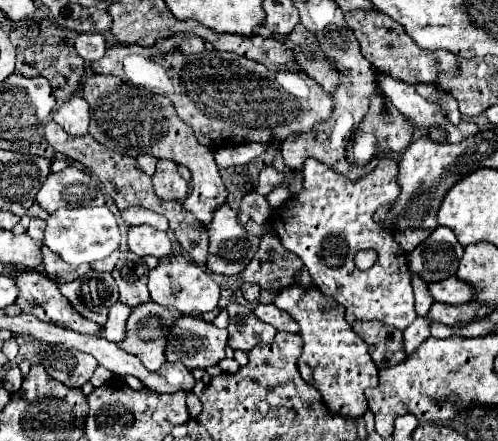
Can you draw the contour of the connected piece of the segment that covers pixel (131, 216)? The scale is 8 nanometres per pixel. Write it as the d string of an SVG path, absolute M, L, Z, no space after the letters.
M128 207L122 211L122 219L126 221L128 227L132 225L150 225L150 227L156 227L160 231L166 231L168 229L168 221L158 215L158 213L152 213L144 207Z

